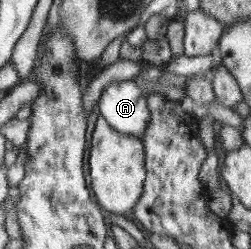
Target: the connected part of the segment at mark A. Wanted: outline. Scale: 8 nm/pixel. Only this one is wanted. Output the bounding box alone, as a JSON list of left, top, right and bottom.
[98,81,150,138]

